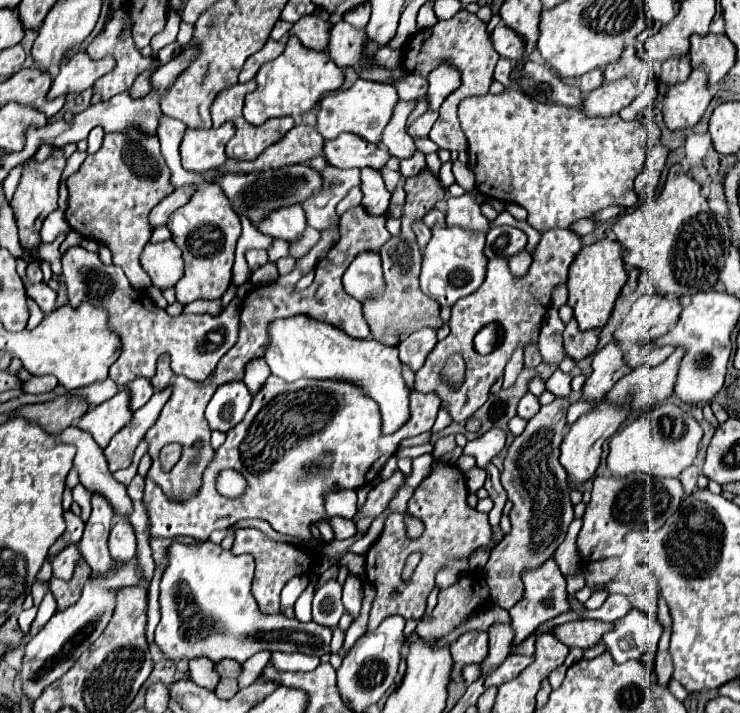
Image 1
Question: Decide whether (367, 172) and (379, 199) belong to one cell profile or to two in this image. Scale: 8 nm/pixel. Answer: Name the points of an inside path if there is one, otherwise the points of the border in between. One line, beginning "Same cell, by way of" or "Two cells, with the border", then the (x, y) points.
Same cell, by way of (368, 187)

